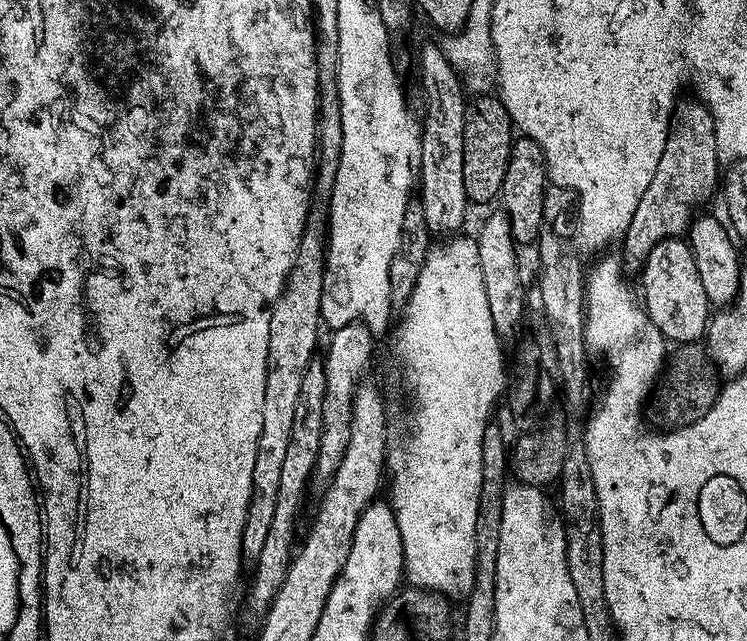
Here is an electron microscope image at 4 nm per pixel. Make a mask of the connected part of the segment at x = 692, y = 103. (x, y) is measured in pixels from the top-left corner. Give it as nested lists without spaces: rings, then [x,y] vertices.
[[[683,97],[676,103],[672,123],[666,135],[668,141],[659,159],[658,169],[651,178],[646,194],[638,200],[637,209],[627,224],[620,246],[623,267],[639,271],[647,254],[660,241],[683,237],[694,219],[692,210],[706,203],[720,184],[722,168],[717,154],[717,132],[713,114],[703,101]]]

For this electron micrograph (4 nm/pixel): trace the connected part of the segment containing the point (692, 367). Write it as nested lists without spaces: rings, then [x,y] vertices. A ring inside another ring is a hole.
[[[697,342],[681,344],[675,350],[667,357],[650,392],[648,400],[650,409],[647,407],[644,412],[645,421],[656,430],[670,430],[692,424],[713,408],[719,396],[720,382],[717,382],[714,376],[713,367],[706,364],[696,370],[696,365],[706,360],[705,347]]]

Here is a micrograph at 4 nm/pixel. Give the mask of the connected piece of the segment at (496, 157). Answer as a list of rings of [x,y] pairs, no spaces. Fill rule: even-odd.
[[[480,94],[469,99],[466,105],[465,141],[462,147],[465,192],[471,203],[491,205],[502,190],[502,178],[506,178],[506,162],[510,162],[514,125],[499,95]]]

